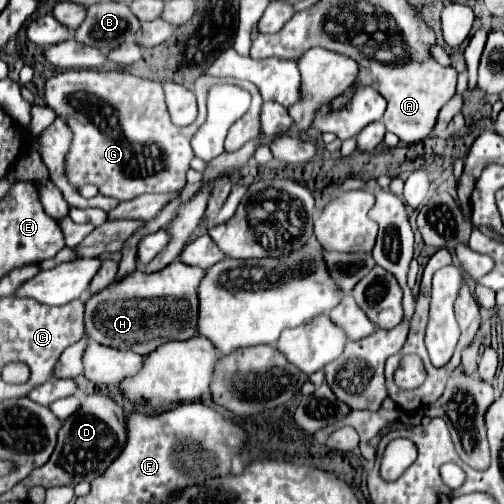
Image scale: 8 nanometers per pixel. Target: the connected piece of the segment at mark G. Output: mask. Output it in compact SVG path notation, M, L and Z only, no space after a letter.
M67 70L49 78L45 84L45 102L73 128L69 178L75 188L91 182L99 186L99 194L117 198L119 202L147 192L179 192L185 186L185 174L193 158L189 140L205 120L205 96L213 82L219 82L219 78L201 76L195 82L199 116L191 126L179 128L167 114L163 88L157 80L145 80L129 72L99 70Z

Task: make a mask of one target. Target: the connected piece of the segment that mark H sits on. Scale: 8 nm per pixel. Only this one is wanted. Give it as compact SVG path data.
M179 260L155 274L137 270L133 276L125 276L125 280L111 284L111 288L101 290L85 302L85 330L89 332L89 338L99 344L133 350L141 356L155 352L165 342L189 340L199 334L197 288L203 276L203 268L189 266Z

